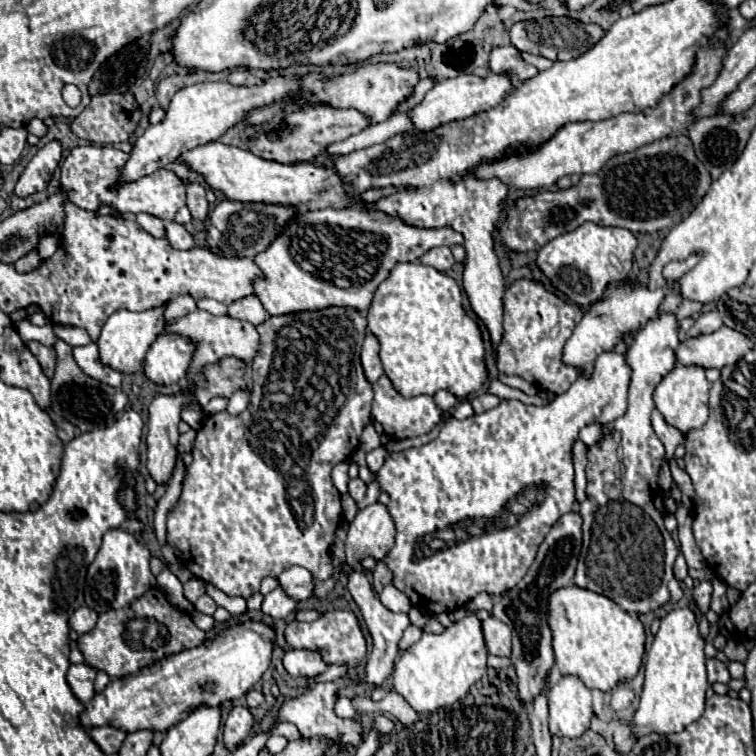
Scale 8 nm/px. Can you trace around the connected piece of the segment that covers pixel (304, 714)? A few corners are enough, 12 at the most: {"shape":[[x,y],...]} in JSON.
{"shape":[[343,679],[309,681],[309,693],[285,701],[277,721],[303,737],[361,741],[361,725],[333,713]]}

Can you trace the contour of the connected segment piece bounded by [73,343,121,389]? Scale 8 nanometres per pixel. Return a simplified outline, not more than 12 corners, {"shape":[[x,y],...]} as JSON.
{"shape":[[95,343],[73,347],[73,359],[105,385],[121,389],[121,373],[99,363]]}

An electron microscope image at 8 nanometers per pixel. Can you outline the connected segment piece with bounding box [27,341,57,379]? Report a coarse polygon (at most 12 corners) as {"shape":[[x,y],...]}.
{"shape":[[29,341],[27,347],[51,379],[55,371],[53,347]]}

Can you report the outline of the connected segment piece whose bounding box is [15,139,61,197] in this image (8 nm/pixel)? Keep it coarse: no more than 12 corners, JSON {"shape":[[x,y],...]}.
{"shape":[[49,141],[23,169],[15,195],[47,187],[61,159],[61,143]]}

